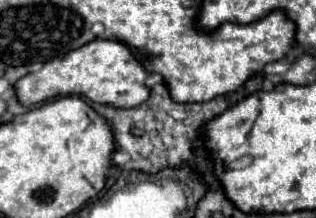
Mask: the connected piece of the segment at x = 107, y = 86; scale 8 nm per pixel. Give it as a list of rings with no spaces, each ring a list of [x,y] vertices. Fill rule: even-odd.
[[[94,39],[80,49],[74,49],[62,57],[54,57],[36,73],[28,73],[16,83],[18,101],[26,107],[42,103],[60,95],[86,95],[96,103],[108,103],[114,107],[138,107],[148,101],[148,71],[138,61],[130,47],[120,41]]]

